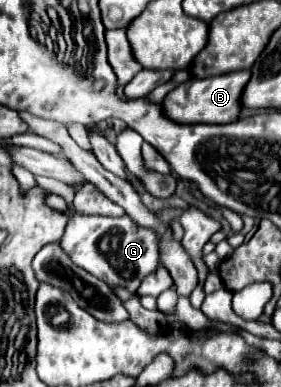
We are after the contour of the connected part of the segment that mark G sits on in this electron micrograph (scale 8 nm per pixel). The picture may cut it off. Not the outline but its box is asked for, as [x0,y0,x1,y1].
[59,202,159,292]

